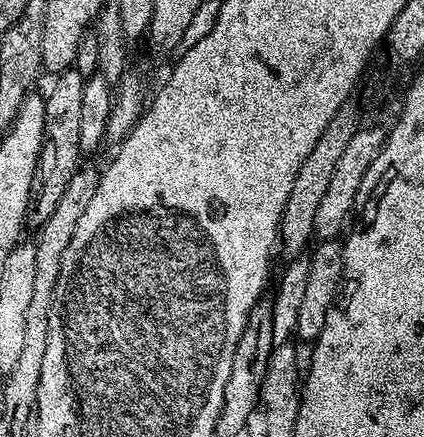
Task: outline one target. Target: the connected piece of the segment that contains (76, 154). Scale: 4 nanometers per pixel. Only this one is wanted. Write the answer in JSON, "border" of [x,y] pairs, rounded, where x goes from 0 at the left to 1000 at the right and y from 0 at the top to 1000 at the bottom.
{"border":[[[177,156],[146,162],[125,181],[127,199],[118,208],[106,208],[108,245],[104,247],[104,320],[94,339],[94,357],[85,375],[85,403],[75,403],[75,421],[71,423],[71,446],[66,449],[66,476],[61,478],[61,506],[80,522],[97,522],[106,508],[123,494],[123,483],[132,478],[132,467],[142,458],[142,449],[151,449],[151,430],[160,430],[170,403],[179,403],[179,394],[189,384],[189,368],[196,359],[189,339],[189,254],[193,224],[198,220],[198,192],[203,178],[193,176],[189,165]]]}

